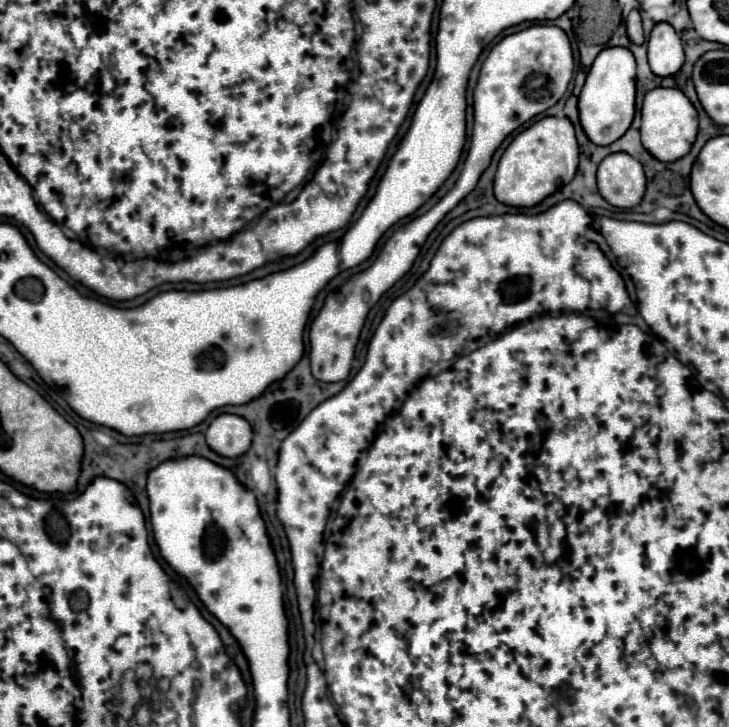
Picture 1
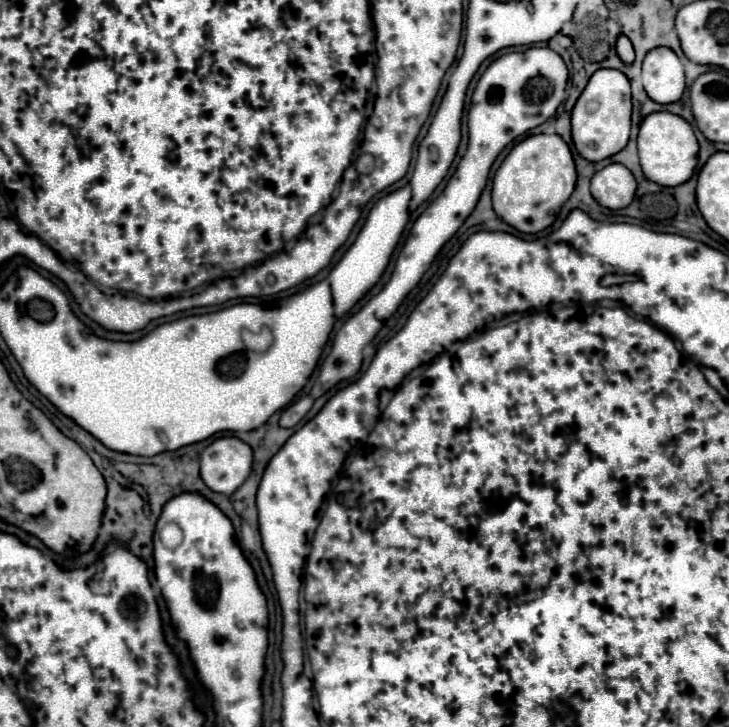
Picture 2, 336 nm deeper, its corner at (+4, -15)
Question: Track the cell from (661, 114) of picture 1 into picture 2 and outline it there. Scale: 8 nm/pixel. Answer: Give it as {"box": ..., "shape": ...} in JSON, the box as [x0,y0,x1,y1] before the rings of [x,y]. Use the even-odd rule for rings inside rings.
{"box":[638,112,698,186],"shape":[[[652,112],[640,124],[638,154],[642,172],[648,180],[660,186],[678,186],[692,176],[698,164],[698,140],[692,126],[682,116],[670,112]]]}

